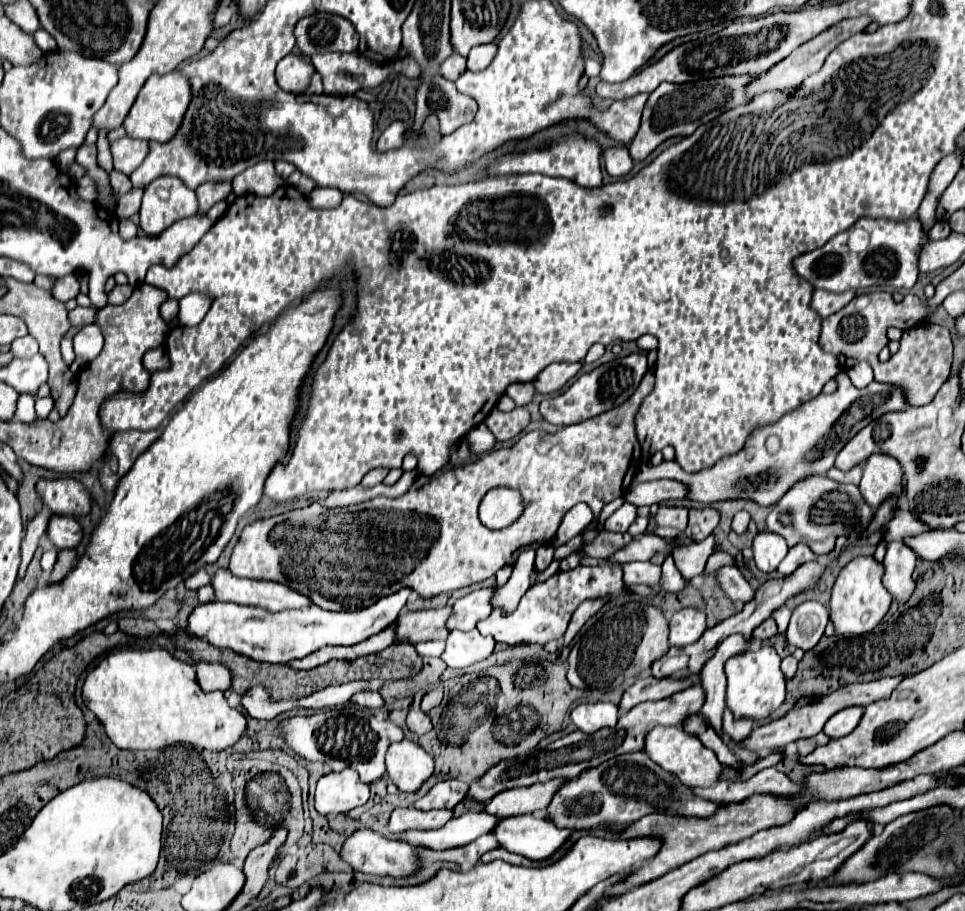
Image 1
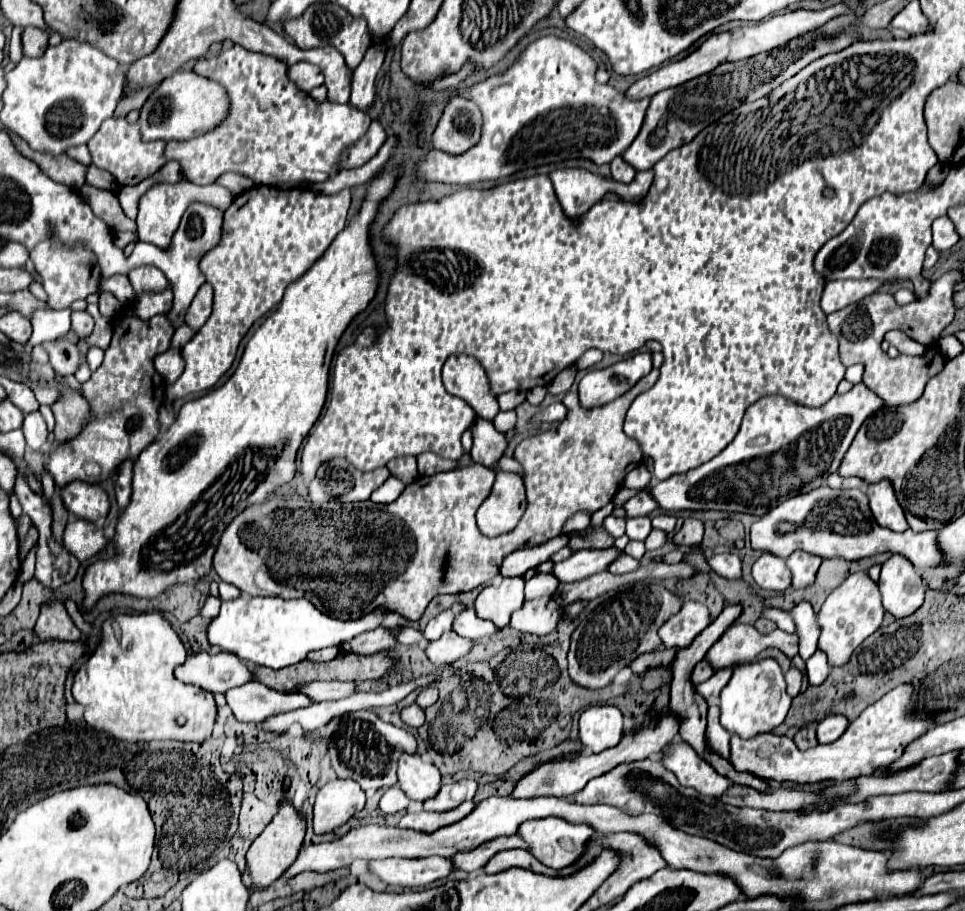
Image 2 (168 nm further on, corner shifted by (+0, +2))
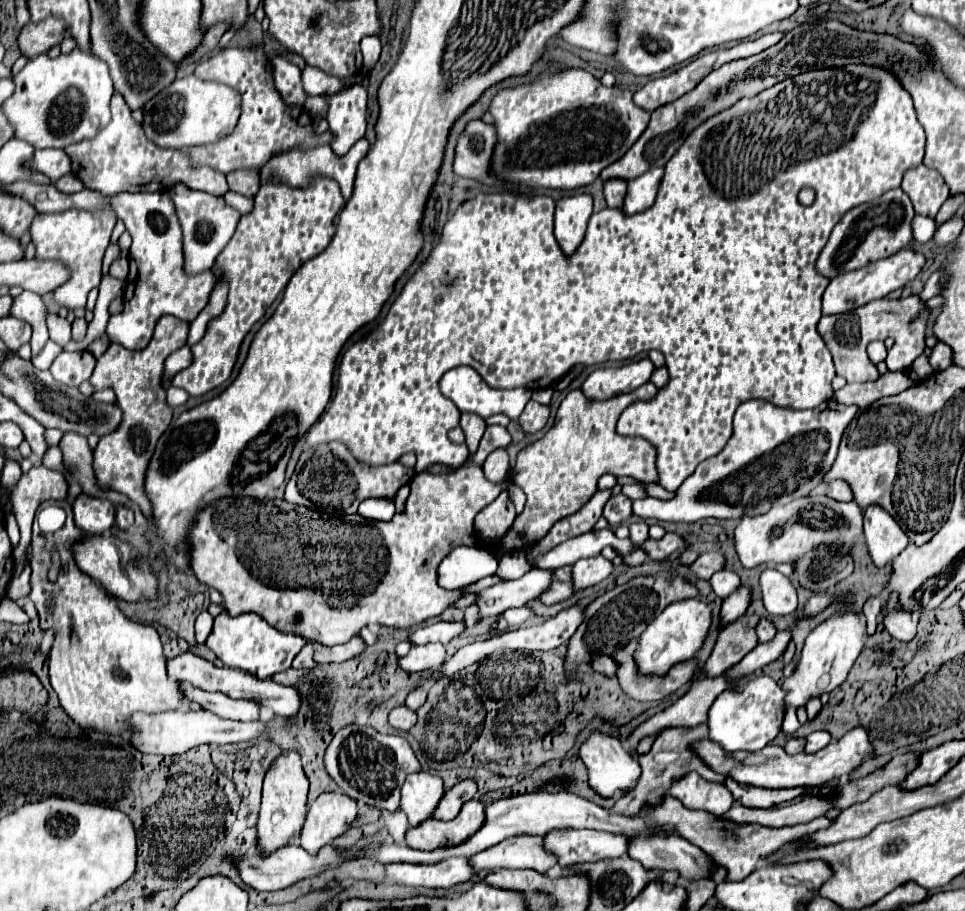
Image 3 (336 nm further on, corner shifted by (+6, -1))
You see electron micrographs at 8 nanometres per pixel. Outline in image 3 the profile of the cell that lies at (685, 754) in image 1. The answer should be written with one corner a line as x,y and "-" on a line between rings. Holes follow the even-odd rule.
690,771
684,777
674,779
670,795
680,799
684,807
704,809
714,815
724,815
734,801
730,791
722,783
706,781
696,771

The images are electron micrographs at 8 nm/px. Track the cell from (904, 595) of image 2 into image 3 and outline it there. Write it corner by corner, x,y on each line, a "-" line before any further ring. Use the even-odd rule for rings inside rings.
896,591
890,595
890,601
888,601
888,605
886,605
884,627
888,629
888,633
890,633
894,639
908,641
908,639
912,639
912,637
916,635
916,625
918,625
920,613
904,611
894,597
898,597

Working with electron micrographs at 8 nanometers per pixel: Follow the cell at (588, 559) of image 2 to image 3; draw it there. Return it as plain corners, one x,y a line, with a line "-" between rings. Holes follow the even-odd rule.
532,569
520,579
496,583
480,593
480,615
496,617
508,607
522,607
532,599
538,599
552,583
554,569

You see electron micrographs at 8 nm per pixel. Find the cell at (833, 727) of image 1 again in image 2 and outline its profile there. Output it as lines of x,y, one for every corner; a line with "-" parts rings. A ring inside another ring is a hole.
840,714
824,718
822,722
818,722
818,730
816,730
818,744
830,744
830,742
838,740
846,728
848,728
848,720

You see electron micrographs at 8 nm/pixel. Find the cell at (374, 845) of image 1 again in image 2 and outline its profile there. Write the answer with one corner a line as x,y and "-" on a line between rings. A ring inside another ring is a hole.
428,856
428,858
386,858
386,860
374,860
368,864
370,872
380,876
388,884
418,888
426,886
434,880
446,878
454,864
452,860
440,858
440,856

